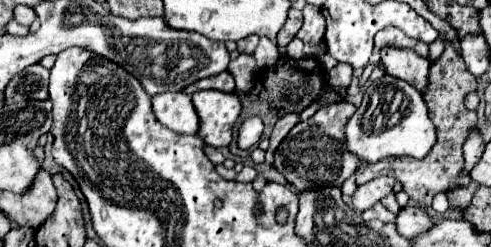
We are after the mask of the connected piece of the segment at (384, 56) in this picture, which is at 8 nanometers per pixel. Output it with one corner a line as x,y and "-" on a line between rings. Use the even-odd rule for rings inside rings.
385,47
381,49
381,65
385,67
389,75
407,81
419,93
425,93
427,83
429,83
431,63
425,57
417,55
413,49

